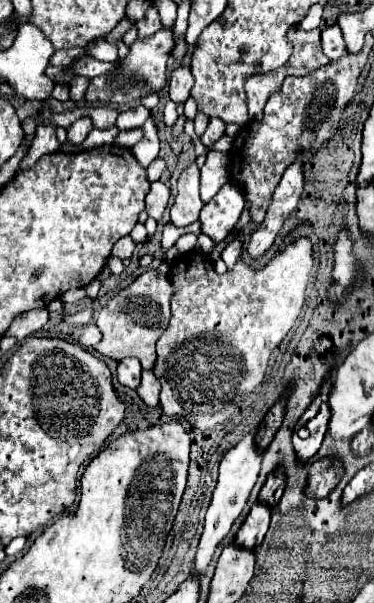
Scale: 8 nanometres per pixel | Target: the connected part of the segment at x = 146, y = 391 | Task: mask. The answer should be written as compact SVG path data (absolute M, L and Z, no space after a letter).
M143 370L141 386L139 386L137 394L145 402L145 406L149 406L149 408L157 408L159 406L159 390L161 390L161 384L155 378L155 374L151 370Z

